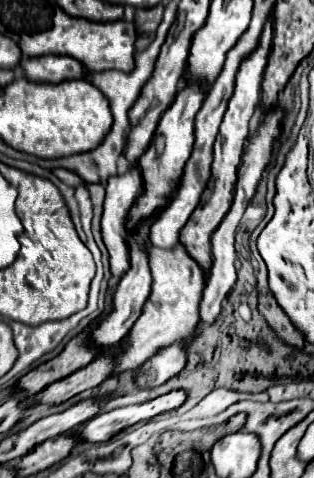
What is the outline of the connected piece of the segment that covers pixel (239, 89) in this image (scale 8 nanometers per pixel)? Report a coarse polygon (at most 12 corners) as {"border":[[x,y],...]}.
{"border":[[271,16],[237,70],[213,144],[207,190],[181,230],[211,268],[211,234],[231,208],[237,166],[259,106]]}

